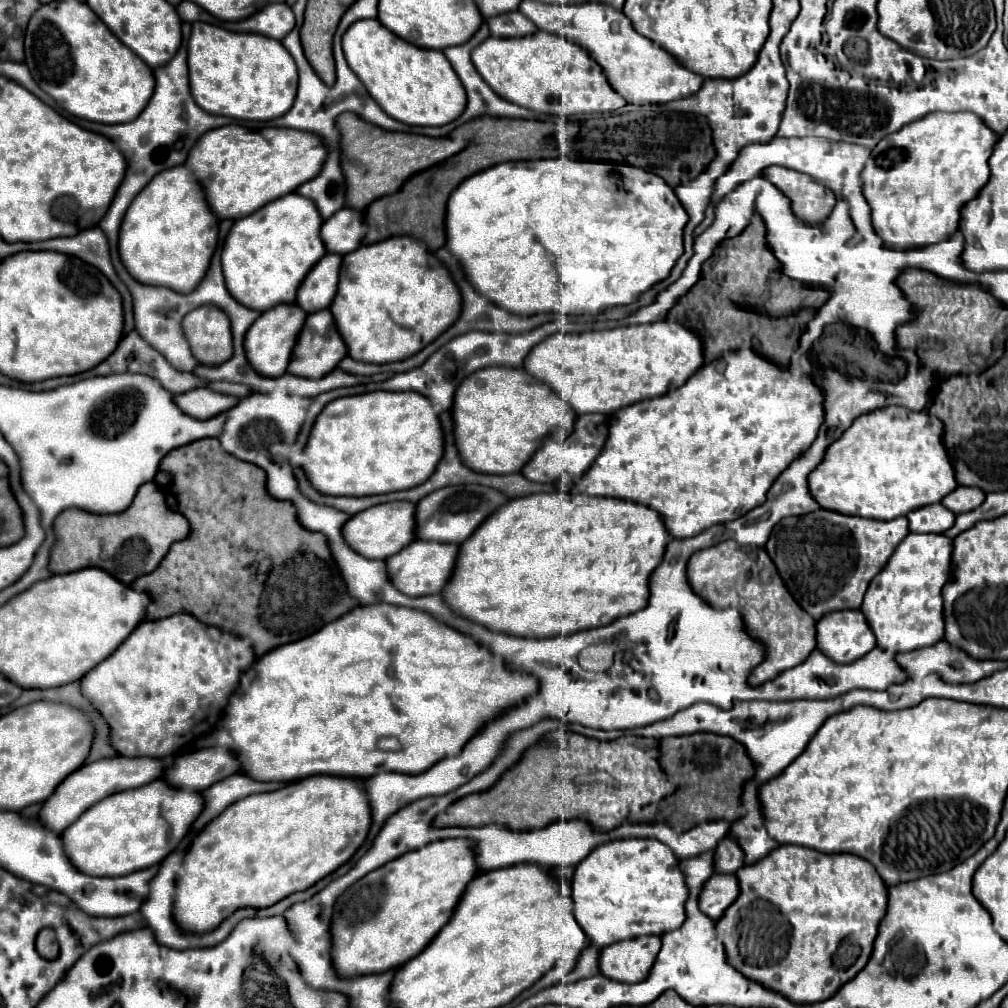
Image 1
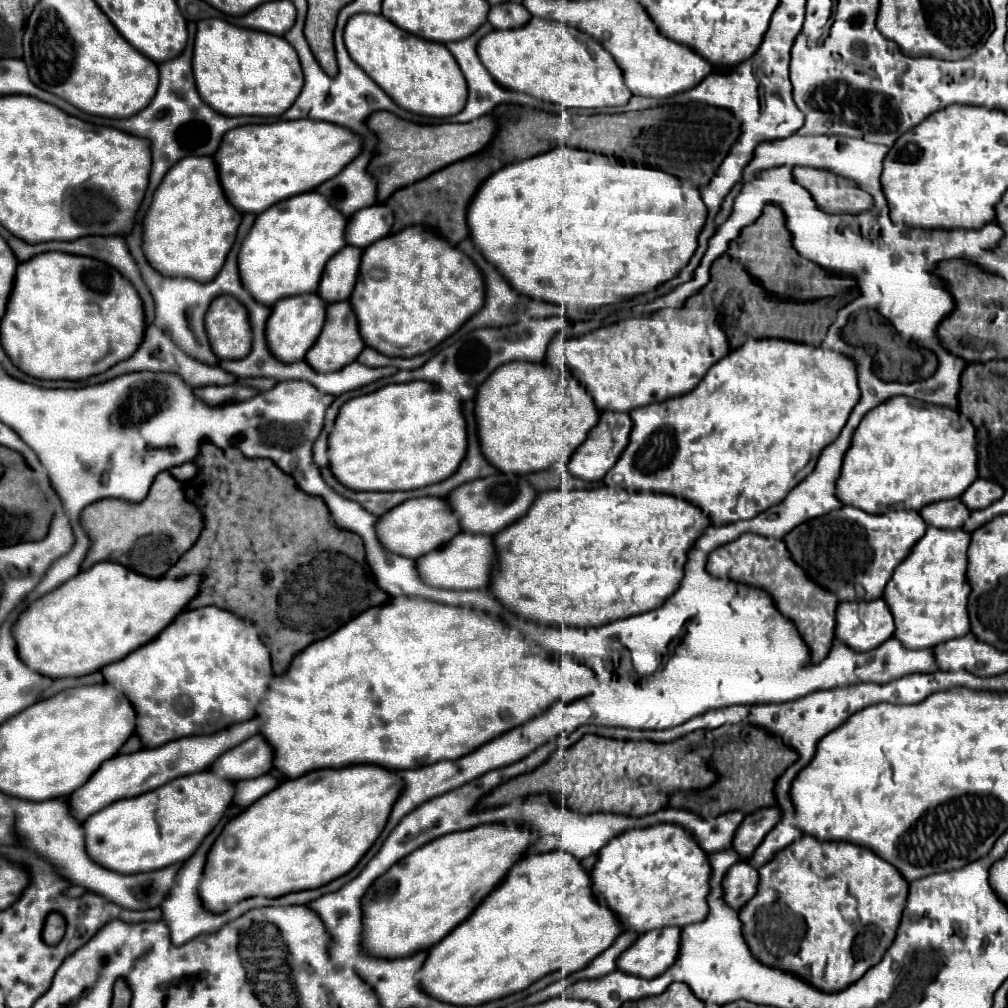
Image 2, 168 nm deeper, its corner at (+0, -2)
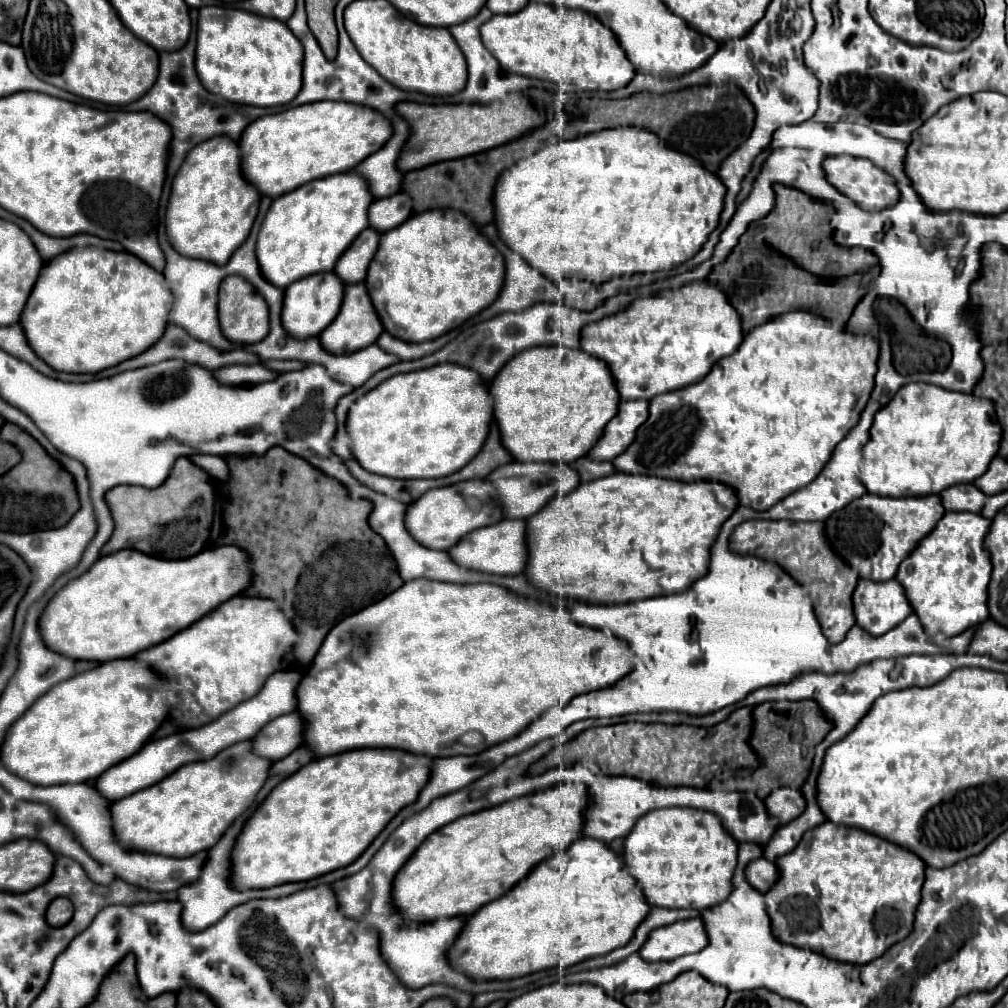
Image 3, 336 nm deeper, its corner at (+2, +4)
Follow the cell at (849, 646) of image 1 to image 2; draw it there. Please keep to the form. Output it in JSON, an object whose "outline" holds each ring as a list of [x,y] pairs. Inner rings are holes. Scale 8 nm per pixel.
{"outline":[[[884,598],[870,602],[844,602],[836,612],[836,638],[852,650],[866,652],[886,642],[896,630]]]}

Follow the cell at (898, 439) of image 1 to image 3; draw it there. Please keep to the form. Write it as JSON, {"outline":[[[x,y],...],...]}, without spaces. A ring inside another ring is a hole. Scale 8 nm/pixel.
{"outline":[[[906,384],[894,398],[876,412],[870,428],[870,440],[862,446],[860,460],[860,482],[870,494],[906,498],[906,496],[928,496],[940,494],[944,488],[954,484],[968,484],[982,476],[998,450],[998,422],[994,406],[982,402],[972,394],[958,394],[942,390],[932,384]]]}

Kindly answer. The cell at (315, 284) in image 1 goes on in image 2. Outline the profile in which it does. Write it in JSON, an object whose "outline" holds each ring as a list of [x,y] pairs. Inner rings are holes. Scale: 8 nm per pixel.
{"outline":[[[346,246],[328,260],[318,288],[318,294],[326,302],[340,302],[350,298],[360,268],[360,256],[360,248]]]}

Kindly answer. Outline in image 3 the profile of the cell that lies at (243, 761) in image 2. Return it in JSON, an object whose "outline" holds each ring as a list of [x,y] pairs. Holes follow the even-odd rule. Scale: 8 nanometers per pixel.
{"outline":[[[296,712],[284,714],[268,722],[252,738],[252,752],[270,762],[278,762],[300,746],[302,742],[300,734],[302,734],[302,718]]]}

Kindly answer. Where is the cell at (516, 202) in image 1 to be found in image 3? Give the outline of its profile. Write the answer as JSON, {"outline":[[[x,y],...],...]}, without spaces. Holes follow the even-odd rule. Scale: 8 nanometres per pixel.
{"outline":[[[602,130],[598,134],[588,134],[574,140],[560,140],[558,144],[552,144],[548,148],[538,150],[536,154],[518,160],[514,166],[504,170],[498,176],[496,188],[494,188],[494,220],[500,238],[506,242],[506,246],[520,254],[532,268],[536,268],[542,276],[550,280],[582,280],[590,284],[602,284],[612,278],[642,274],[642,272],[658,272],[658,270],[672,270],[678,264],[690,260],[700,248],[702,242],[706,242],[708,234],[718,226],[718,214],[722,212],[722,194],[726,194],[726,188],[722,188],[722,182],[718,182],[716,174],[710,174],[708,170],[702,170],[694,158],[686,158],[686,154],[678,154],[676,150],[666,150],[654,134],[646,134],[646,130]]]}

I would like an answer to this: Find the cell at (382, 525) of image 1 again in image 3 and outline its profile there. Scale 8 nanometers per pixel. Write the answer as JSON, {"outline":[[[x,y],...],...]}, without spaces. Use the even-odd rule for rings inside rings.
{"outline":[[[480,478],[470,482],[460,482],[454,486],[428,490],[426,494],[422,494],[422,498],[408,504],[404,512],[404,526],[410,532],[410,536],[418,544],[434,550],[448,550],[464,534],[482,526],[490,526],[498,520],[502,518],[498,518],[498,510],[490,506],[490,494],[486,494],[486,486],[482,486]]]}

